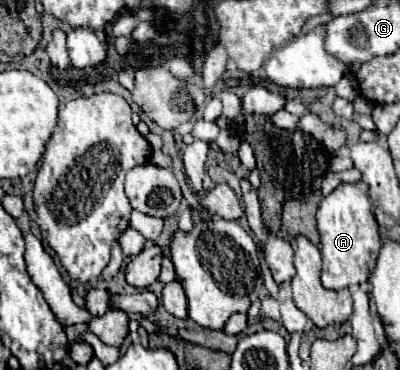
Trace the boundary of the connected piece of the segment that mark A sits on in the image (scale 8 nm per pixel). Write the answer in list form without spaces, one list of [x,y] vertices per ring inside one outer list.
[[[362,181],[344,183],[324,197],[318,207],[318,231],[322,241],[322,285],[326,289],[340,291],[344,287],[364,283],[376,265],[376,257],[384,241],[382,227],[368,199],[368,185]]]

